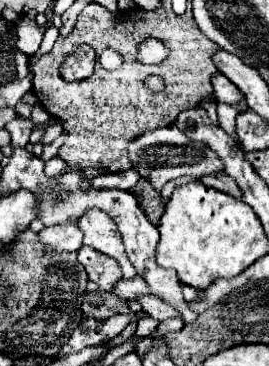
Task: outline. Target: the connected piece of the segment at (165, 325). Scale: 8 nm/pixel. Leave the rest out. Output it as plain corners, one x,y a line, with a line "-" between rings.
178,317
178,319
168,319
168,321
162,321
155,331
158,335
168,335
168,333
180,331
182,327
184,327
184,321

